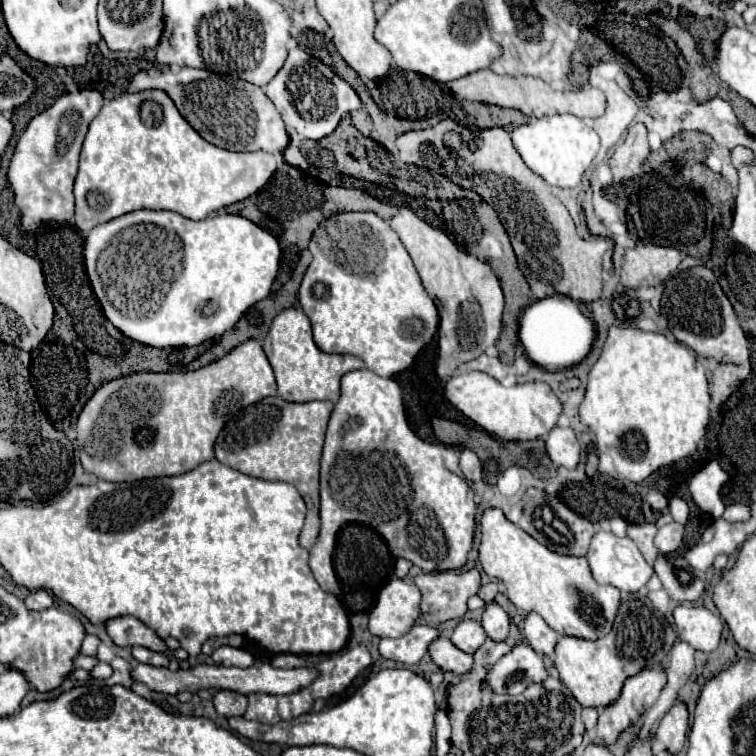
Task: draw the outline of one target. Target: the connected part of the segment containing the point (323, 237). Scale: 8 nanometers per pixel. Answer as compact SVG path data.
M338 212L320 222L308 250L314 260L304 274L298 300L312 322L316 346L324 352L358 356L364 360L366 368L378 376L390 378L406 370L416 354L432 340L438 328L438 310L412 266L408 250L404 250L404 244L390 228L388 220L372 212Z

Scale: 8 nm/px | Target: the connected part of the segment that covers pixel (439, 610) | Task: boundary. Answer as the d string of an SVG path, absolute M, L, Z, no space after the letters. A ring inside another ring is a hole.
M470 568L466 572L456 572L456 570L442 570L442 572L428 572L412 578L412 582L420 588L422 592L422 602L420 602L420 616L428 624L442 624L446 620L460 620L466 614L466 602L470 596L474 596L480 588L480 572L478 568Z

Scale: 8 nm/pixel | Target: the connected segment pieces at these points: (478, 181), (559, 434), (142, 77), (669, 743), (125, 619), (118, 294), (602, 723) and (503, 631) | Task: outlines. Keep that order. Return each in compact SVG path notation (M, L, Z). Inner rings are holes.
M444 118L432 128L426 130L412 130L404 132L396 140L398 156L402 162L410 162L416 166L424 166L430 172L440 172L452 182L456 182L462 188L470 188L478 192L500 216L512 248L516 252L520 272L526 276L530 290L536 298L552 296L552 294L564 294L580 302L592 302L598 300L602 294L602 254L608 250L604 238L592 238L584 240L576 234L576 226L564 204L554 196L552 188L520 162L520 154L516 154L516 148L512 146L510 132L504 128L488 128L488 130L468 130L466 126L460 126L458 122L452 122L450 118ZM452 144L460 144L456 152L452 152Z
M556 426L550 430L546 436L546 452L554 466L564 466L564 468L576 468L580 460L580 444L572 428L562 428Z
M170 68L158 76L148 76L146 72L138 72L132 78L134 90L162 88L178 106L180 114L188 120L188 124L210 144L236 150L236 152L282 152L288 146L288 132L280 118L276 106L272 106L270 98L262 92L262 88L244 82L242 78L220 76L210 70L196 68Z
M676 702L668 714L662 718L658 730L656 730L656 740L666 746L670 754L676 754L682 750L686 742L686 732L690 728L690 716L688 708L684 702Z
M116 616L106 620L106 632L114 640L114 644L122 648L138 644L156 652L166 650L166 644L158 638L158 634L136 616Z
M142 208L94 226L86 236L84 264L106 318L124 336L154 348L198 346L230 330L252 304L270 294L278 274L280 244L270 232L238 214L196 222L178 212Z
M654 666L652 670L640 670L640 674L634 674L632 678L628 678L622 686L622 692L620 692L620 698L616 698L616 702L608 704L606 708L600 708L598 710L598 726L596 726L596 744L612 744L618 734L632 722L636 720L644 710L648 710L656 698L660 696L660 692L664 690L668 678L666 678L666 670L662 666Z
M490 602L490 604L486 604L484 614L482 614L482 626L484 626L486 634L488 634L492 640L500 642L500 640L504 640L504 638L508 636L510 616L502 610L500 604Z

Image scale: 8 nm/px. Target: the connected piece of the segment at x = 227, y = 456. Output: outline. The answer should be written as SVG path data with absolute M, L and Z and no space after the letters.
M280 396L264 398L246 410L242 410L236 418L232 418L214 444L214 456L218 462L228 464L242 474L262 478L262 480L282 480L292 484L306 502L308 514L304 528L300 532L300 544L310 548L316 542L320 530L318 518L318 472L320 472L320 454L324 444L324 414L332 414L334 406L324 410L324 402L286 402Z

